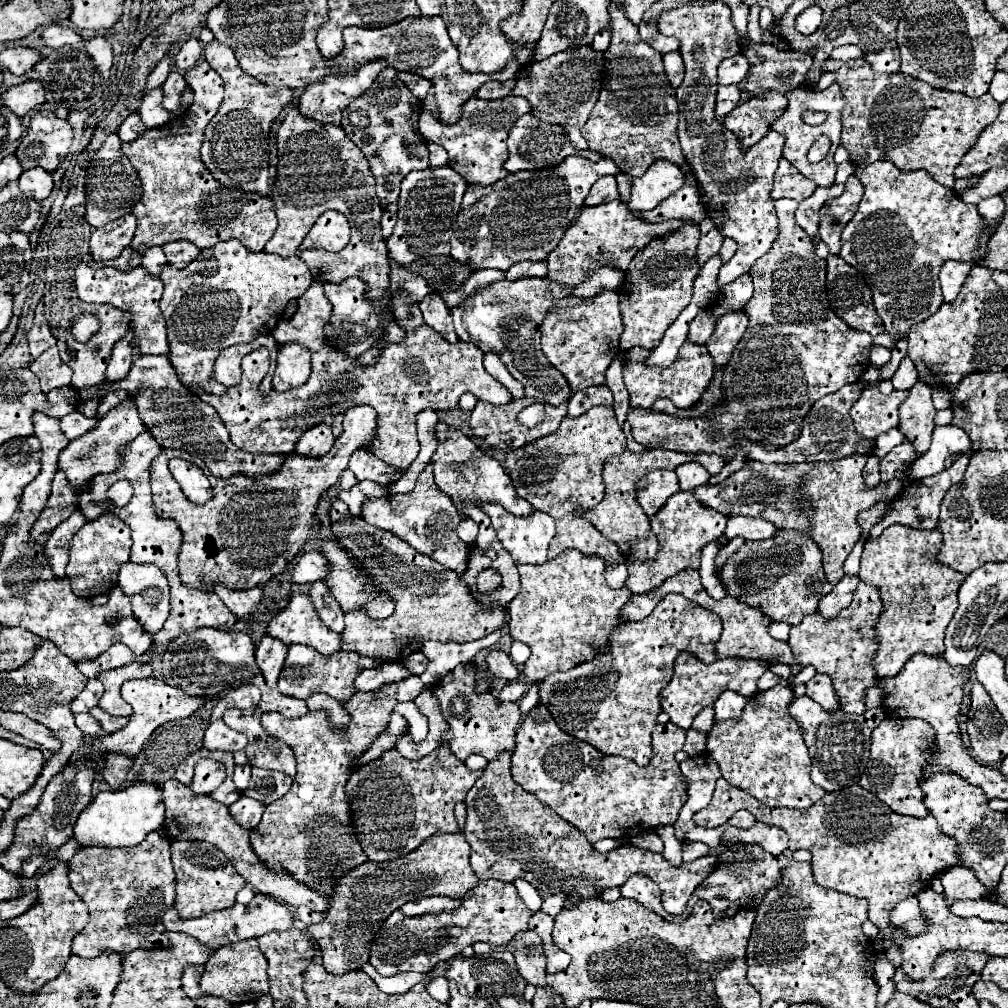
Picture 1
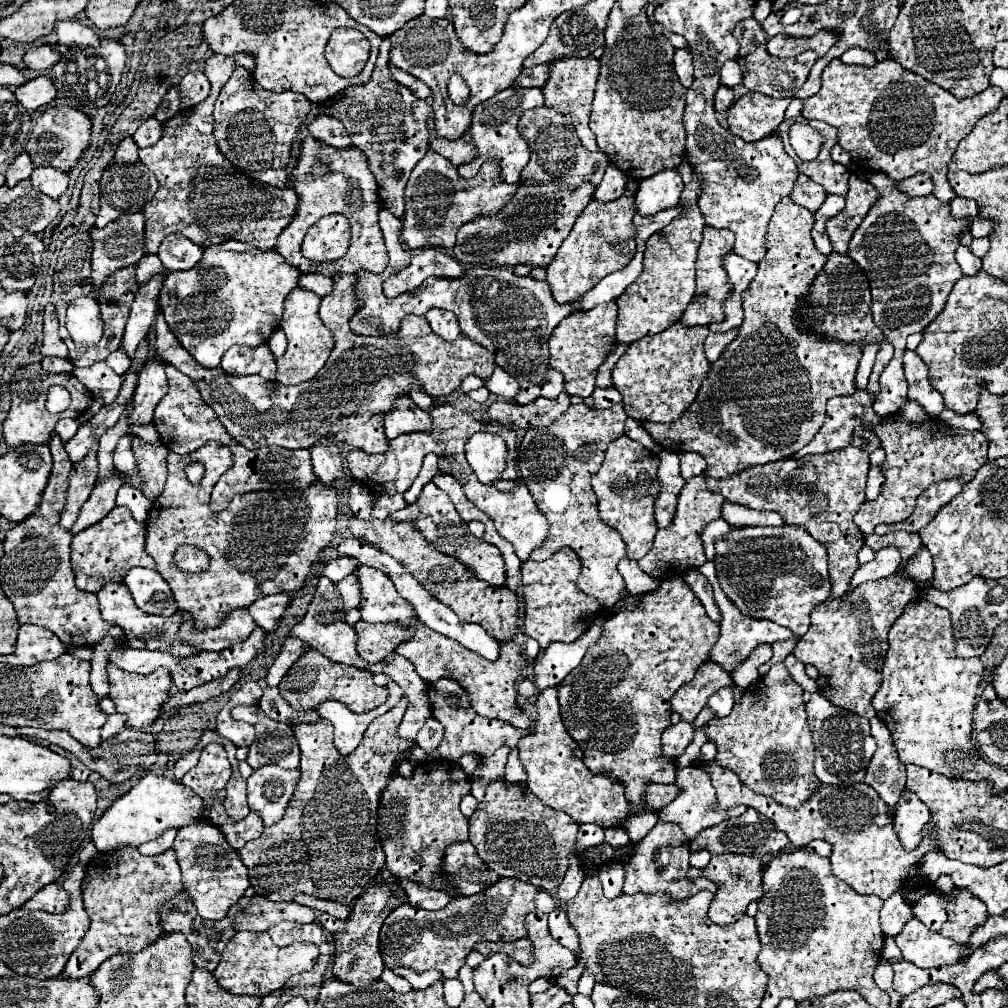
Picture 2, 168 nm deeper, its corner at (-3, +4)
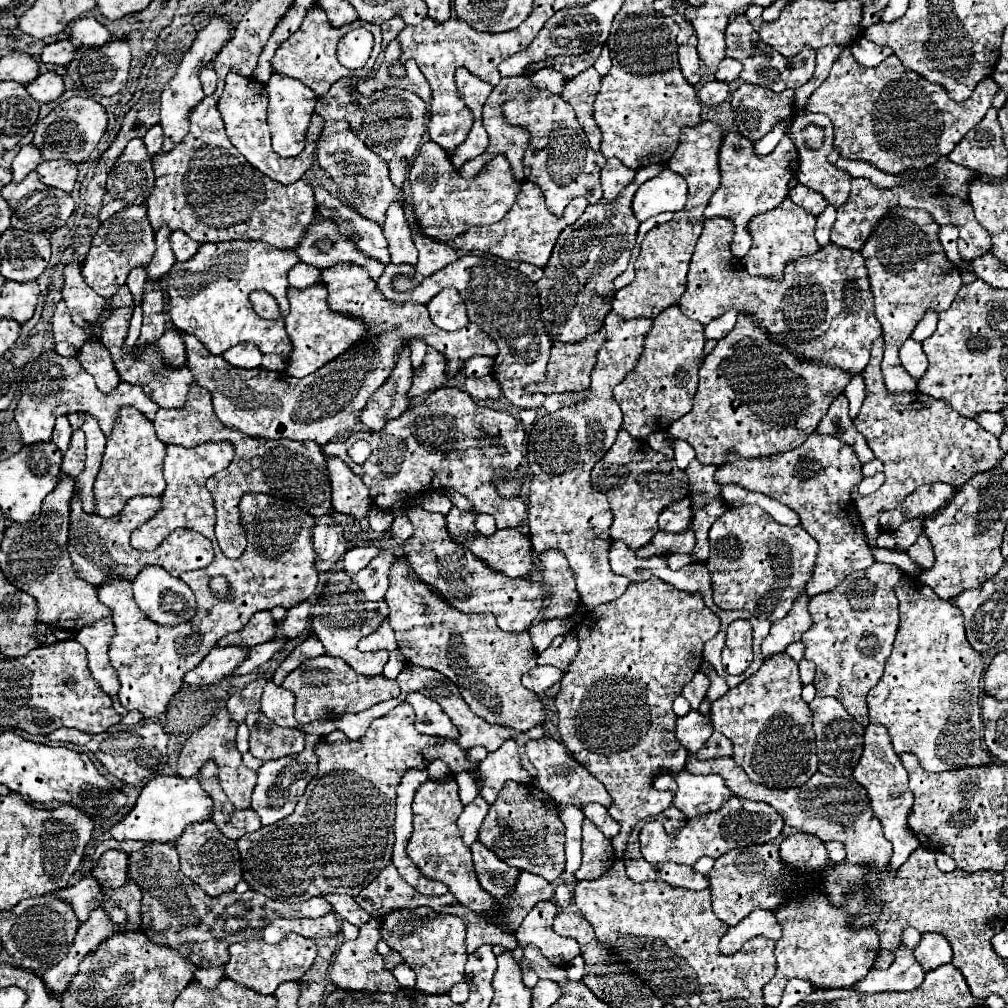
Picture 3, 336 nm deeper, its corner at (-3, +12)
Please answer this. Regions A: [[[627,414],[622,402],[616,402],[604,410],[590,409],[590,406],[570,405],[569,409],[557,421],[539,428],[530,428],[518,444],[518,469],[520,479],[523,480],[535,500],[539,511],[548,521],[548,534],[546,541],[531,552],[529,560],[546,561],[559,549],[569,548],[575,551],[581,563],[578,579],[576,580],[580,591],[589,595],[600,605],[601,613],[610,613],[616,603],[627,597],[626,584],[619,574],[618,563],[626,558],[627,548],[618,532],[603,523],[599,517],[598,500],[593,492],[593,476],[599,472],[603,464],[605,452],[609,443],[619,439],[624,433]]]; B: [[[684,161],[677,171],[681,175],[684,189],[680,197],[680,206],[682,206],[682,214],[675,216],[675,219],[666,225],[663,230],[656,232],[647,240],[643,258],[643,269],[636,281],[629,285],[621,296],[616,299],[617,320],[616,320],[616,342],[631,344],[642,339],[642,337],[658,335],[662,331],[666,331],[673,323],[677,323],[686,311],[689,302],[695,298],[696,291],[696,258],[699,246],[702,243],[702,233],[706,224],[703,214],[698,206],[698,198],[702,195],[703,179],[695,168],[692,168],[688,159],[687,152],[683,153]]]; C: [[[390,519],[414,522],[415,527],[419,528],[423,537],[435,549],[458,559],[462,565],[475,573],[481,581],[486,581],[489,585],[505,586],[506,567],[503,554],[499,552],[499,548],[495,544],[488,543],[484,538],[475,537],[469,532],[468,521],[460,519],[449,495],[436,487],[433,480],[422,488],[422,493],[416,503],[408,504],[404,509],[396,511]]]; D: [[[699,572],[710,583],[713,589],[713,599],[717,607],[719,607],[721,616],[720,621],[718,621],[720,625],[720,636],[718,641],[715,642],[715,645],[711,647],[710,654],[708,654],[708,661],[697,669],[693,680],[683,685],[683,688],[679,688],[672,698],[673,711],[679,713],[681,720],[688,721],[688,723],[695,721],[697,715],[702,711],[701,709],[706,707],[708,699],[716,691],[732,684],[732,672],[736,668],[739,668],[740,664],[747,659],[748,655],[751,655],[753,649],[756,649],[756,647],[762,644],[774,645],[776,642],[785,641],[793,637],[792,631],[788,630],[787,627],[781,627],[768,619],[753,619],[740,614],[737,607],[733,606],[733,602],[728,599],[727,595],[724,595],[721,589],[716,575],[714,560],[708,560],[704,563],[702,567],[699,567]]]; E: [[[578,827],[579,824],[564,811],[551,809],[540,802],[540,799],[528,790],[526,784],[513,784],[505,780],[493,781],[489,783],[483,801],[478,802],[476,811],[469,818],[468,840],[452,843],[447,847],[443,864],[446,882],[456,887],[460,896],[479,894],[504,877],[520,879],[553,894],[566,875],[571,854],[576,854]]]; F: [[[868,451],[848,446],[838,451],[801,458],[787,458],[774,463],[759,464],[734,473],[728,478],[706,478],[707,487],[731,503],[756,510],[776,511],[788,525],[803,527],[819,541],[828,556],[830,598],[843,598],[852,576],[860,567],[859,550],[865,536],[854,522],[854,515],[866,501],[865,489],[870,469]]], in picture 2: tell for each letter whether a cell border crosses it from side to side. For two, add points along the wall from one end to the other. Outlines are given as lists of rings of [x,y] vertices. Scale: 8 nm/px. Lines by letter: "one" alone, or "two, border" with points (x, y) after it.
A: one
B: one
C: one
D: two, border (708, 661), (716, 662), (731, 676)
E: two, border (467, 840), (473, 845), (476, 853), (486, 866), (502, 877)
F: one

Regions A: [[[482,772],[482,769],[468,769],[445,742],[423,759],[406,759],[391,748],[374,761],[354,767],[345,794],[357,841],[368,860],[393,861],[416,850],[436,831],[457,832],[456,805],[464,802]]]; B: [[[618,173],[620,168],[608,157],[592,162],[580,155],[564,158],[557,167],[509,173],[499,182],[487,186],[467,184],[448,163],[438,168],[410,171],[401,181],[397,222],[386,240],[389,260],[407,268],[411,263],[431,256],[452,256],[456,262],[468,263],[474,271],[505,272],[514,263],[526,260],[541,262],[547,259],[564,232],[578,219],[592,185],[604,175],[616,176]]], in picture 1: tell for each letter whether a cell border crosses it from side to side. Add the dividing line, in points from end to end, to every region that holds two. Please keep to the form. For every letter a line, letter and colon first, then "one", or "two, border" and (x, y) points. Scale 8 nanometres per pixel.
A: one
B: two, border (467, 184), (461, 198), (460, 208), (452, 225), (451, 237), (449, 239), (450, 255)

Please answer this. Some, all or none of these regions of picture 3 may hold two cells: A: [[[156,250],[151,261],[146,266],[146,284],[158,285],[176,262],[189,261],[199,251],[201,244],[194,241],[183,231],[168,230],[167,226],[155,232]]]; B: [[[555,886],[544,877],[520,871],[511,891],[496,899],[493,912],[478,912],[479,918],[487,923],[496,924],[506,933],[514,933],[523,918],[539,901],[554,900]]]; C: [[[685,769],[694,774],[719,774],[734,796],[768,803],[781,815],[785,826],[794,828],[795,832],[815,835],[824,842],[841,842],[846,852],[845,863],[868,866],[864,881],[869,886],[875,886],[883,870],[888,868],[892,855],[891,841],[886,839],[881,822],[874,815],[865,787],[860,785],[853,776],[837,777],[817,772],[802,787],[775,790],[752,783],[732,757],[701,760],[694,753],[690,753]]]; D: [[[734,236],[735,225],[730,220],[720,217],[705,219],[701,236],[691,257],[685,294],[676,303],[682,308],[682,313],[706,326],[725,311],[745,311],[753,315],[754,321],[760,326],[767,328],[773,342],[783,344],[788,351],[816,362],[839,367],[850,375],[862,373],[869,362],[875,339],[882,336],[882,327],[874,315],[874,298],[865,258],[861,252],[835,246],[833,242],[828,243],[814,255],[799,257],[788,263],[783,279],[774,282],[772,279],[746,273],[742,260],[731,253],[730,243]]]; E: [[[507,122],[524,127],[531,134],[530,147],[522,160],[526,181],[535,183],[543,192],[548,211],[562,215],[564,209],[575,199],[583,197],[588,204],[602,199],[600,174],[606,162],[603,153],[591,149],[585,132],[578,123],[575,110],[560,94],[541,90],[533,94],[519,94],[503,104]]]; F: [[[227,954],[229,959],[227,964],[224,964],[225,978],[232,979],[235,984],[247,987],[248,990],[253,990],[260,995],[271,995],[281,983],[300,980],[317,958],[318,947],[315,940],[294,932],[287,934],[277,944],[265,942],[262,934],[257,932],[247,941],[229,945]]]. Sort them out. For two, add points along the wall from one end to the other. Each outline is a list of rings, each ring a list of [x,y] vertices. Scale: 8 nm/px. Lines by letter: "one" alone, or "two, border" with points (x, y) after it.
A: two, border (172, 232), (168, 237), (168, 241), (176, 261)
B: one
C: one
D: one
E: one
F: one

